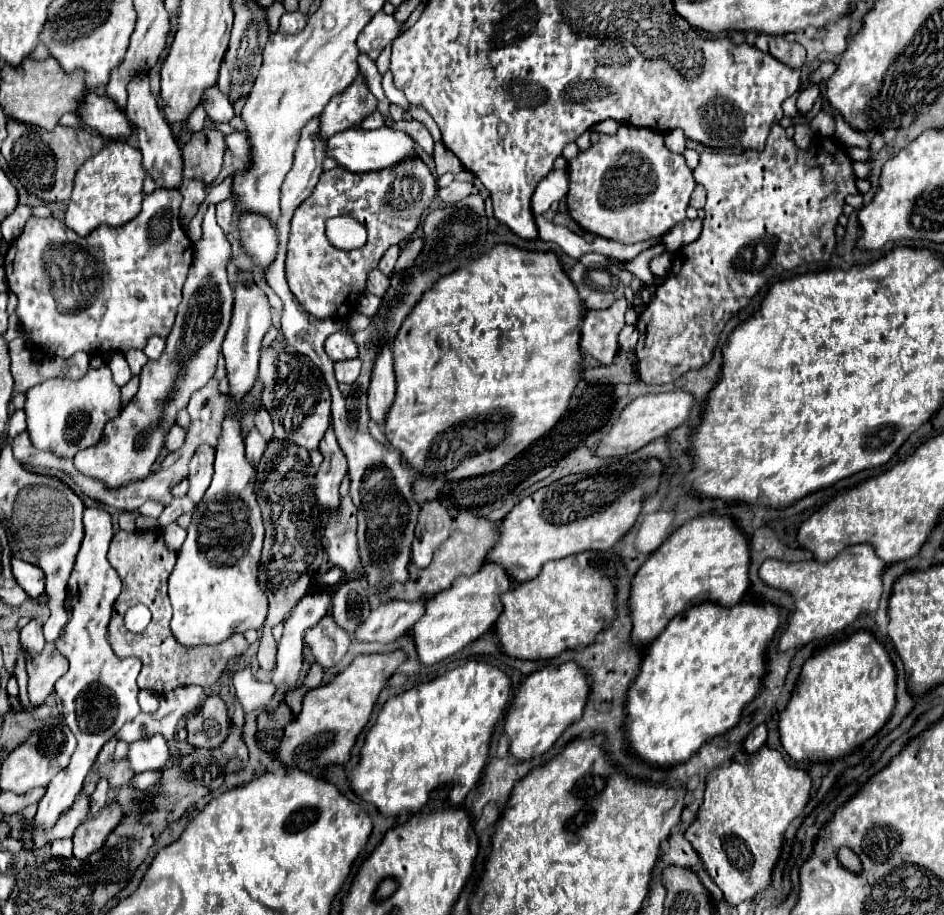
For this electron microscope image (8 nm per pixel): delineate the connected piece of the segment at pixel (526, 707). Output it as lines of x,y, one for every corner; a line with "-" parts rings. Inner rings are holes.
567,661
559,667
549,665
531,673
515,693
509,713
503,721
503,733
509,735
509,751
517,761
543,755
561,737
561,733
579,719
583,701
587,699
587,677
577,663

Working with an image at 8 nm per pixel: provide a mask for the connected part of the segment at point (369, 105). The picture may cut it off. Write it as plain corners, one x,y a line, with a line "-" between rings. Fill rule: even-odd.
359,75
355,85
333,97
319,115
319,139
327,141
334,134
361,123
367,113
377,109
377,99
369,93
363,77

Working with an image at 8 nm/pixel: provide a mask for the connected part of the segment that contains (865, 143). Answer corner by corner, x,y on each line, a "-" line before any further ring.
837,117
835,119
835,137
837,139
841,139
841,141
845,141
847,145
857,145
857,147
861,147
861,149
869,149
869,137
867,135
863,135
863,133
855,133
855,129
851,129
845,121
843,121
843,117

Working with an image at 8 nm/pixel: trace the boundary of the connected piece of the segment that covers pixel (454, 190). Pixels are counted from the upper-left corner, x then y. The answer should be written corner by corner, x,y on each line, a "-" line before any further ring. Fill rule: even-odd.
453,181
449,187
445,189
439,189
437,197
443,201
443,203
457,203
461,201
463,197
467,197
471,193
473,185
471,183
465,183
465,181

